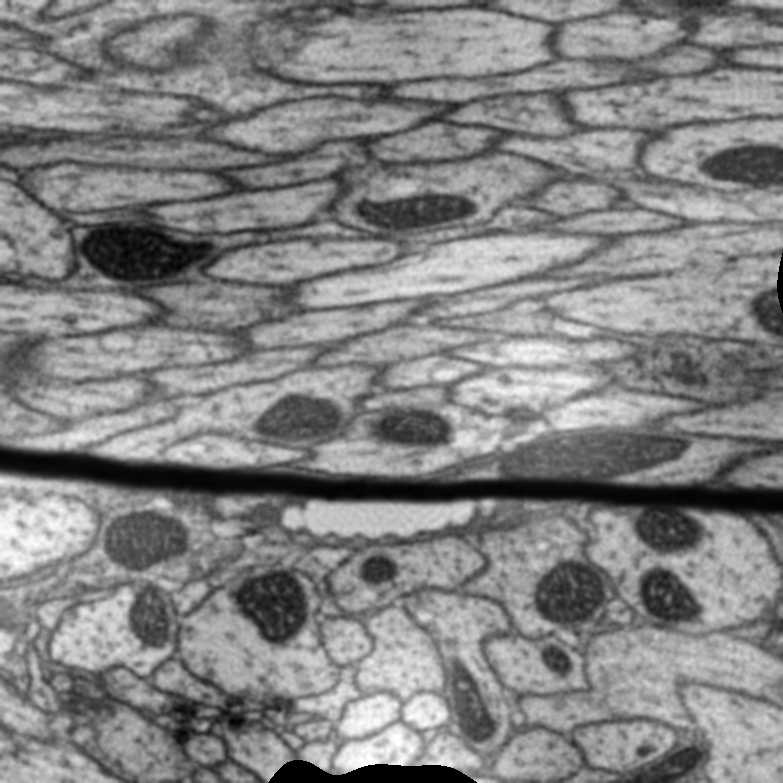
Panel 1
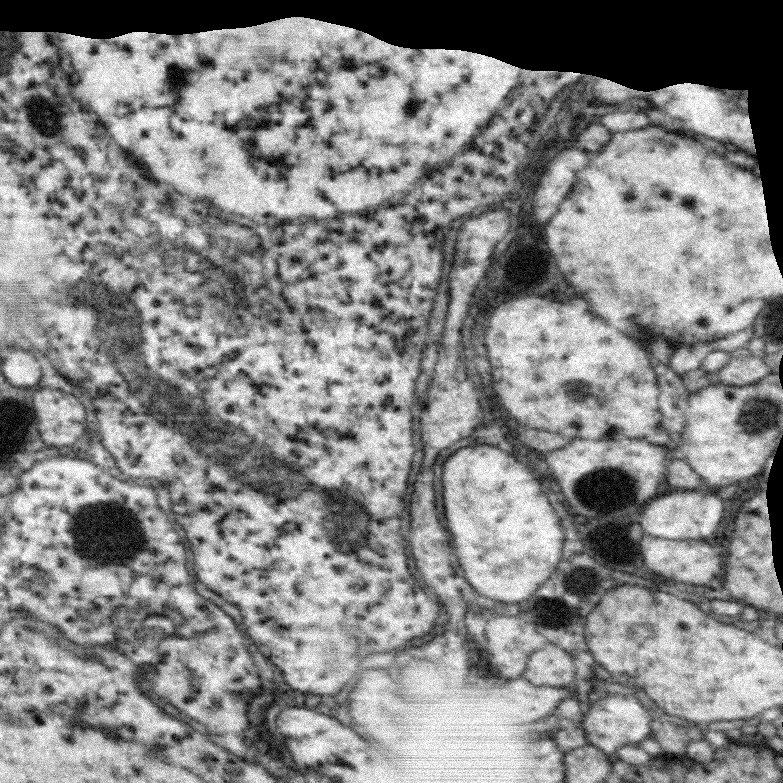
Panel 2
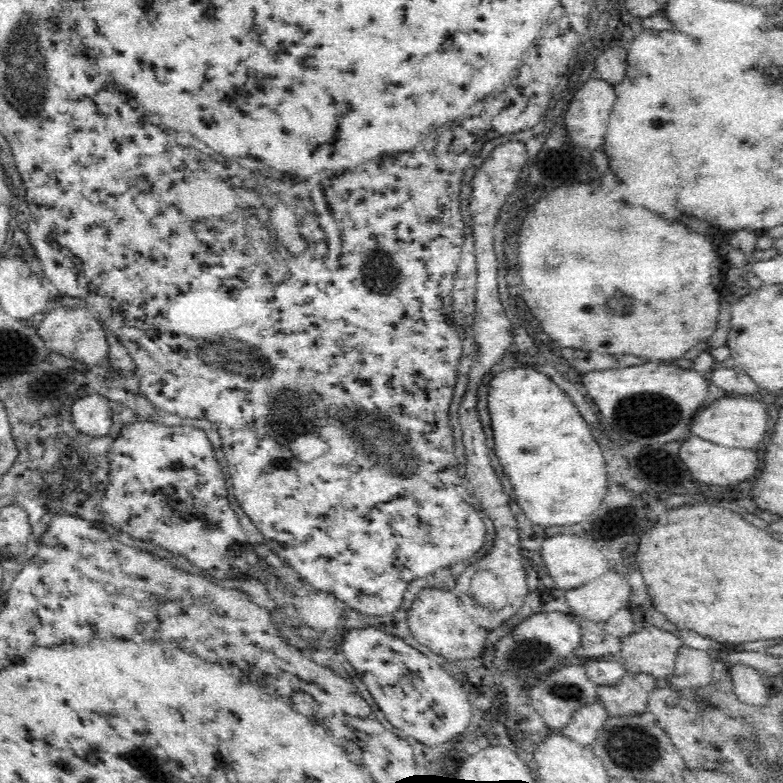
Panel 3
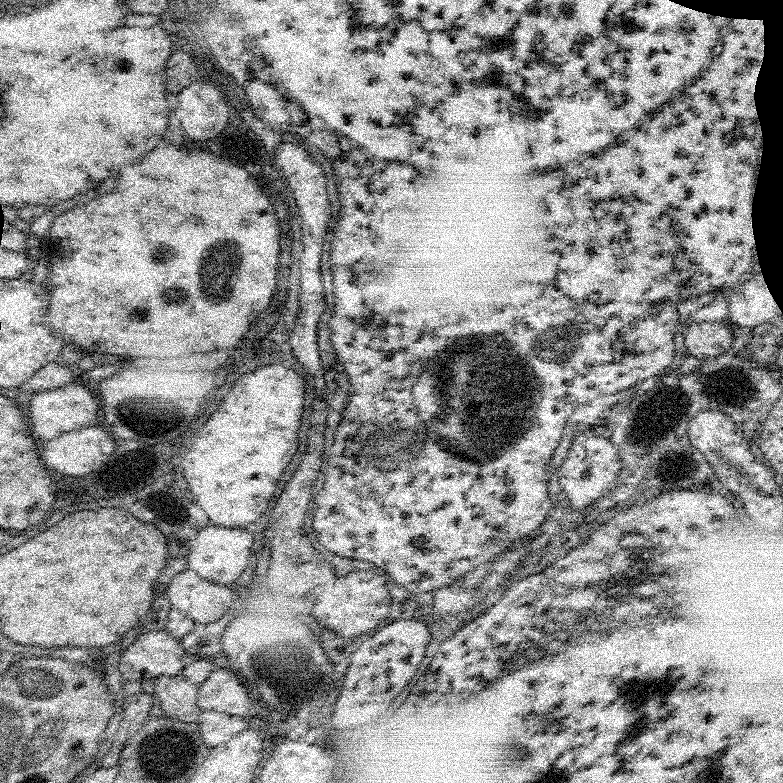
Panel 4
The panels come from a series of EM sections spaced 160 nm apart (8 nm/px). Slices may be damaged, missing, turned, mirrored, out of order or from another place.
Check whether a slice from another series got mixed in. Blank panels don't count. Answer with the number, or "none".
1

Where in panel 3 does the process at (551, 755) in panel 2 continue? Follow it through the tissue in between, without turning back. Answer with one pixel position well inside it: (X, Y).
(587, 721)

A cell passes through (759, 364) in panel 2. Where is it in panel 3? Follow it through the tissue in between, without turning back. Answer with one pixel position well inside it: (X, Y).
(782, 269)

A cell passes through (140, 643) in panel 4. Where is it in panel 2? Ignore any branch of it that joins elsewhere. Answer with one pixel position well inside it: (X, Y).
(614, 722)

